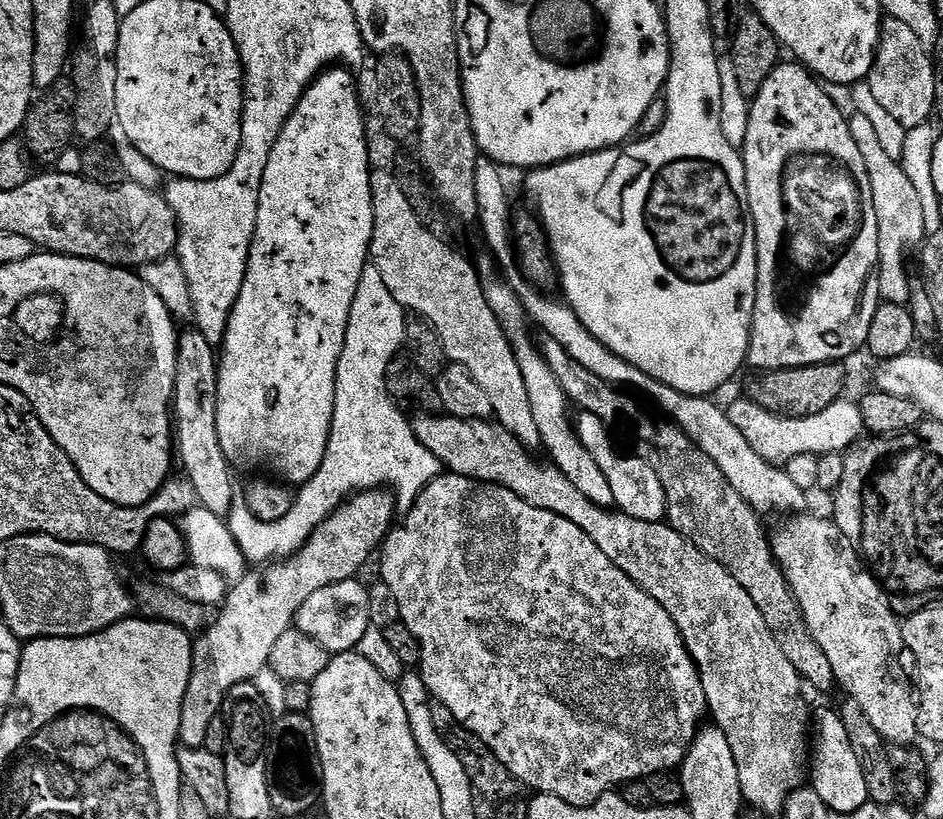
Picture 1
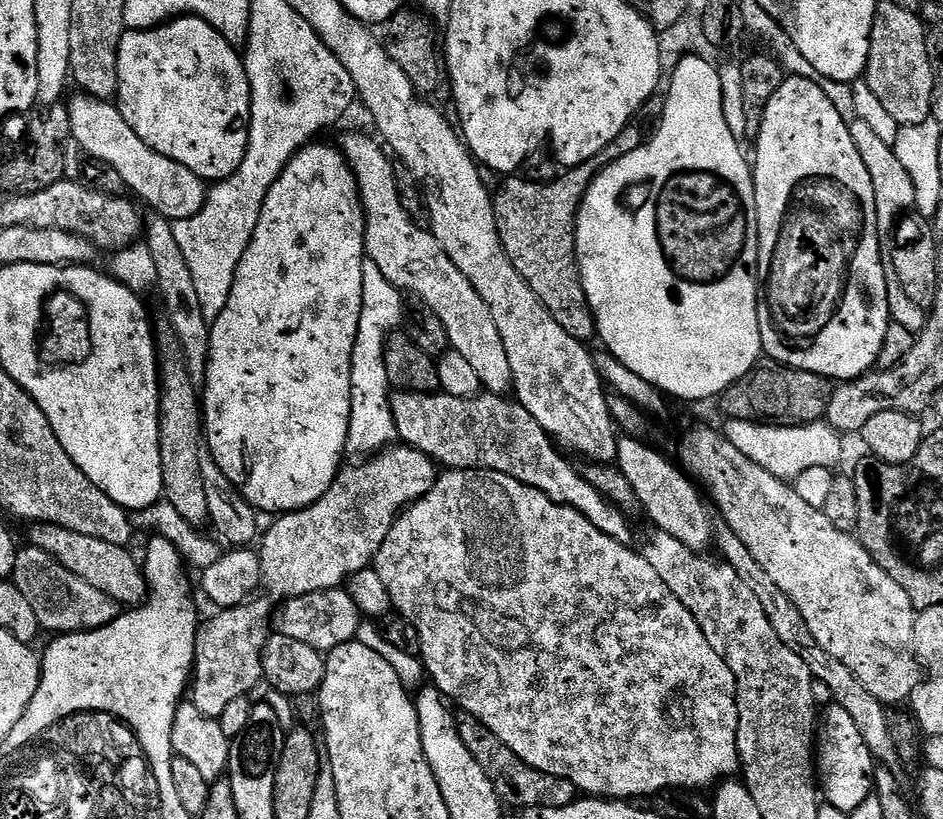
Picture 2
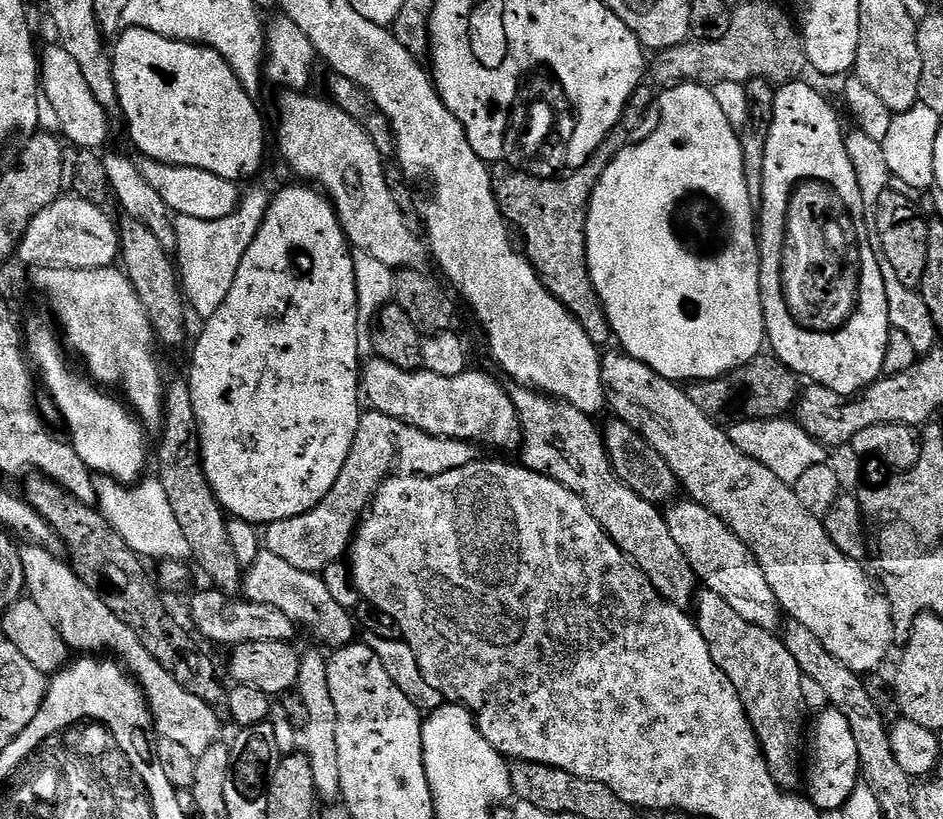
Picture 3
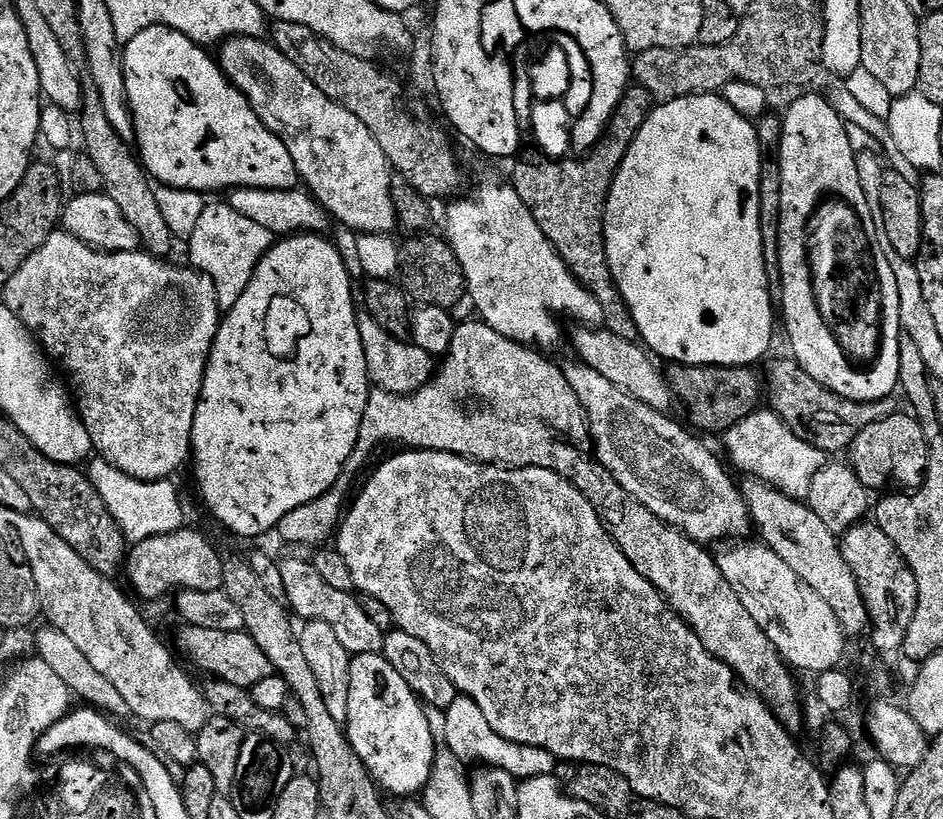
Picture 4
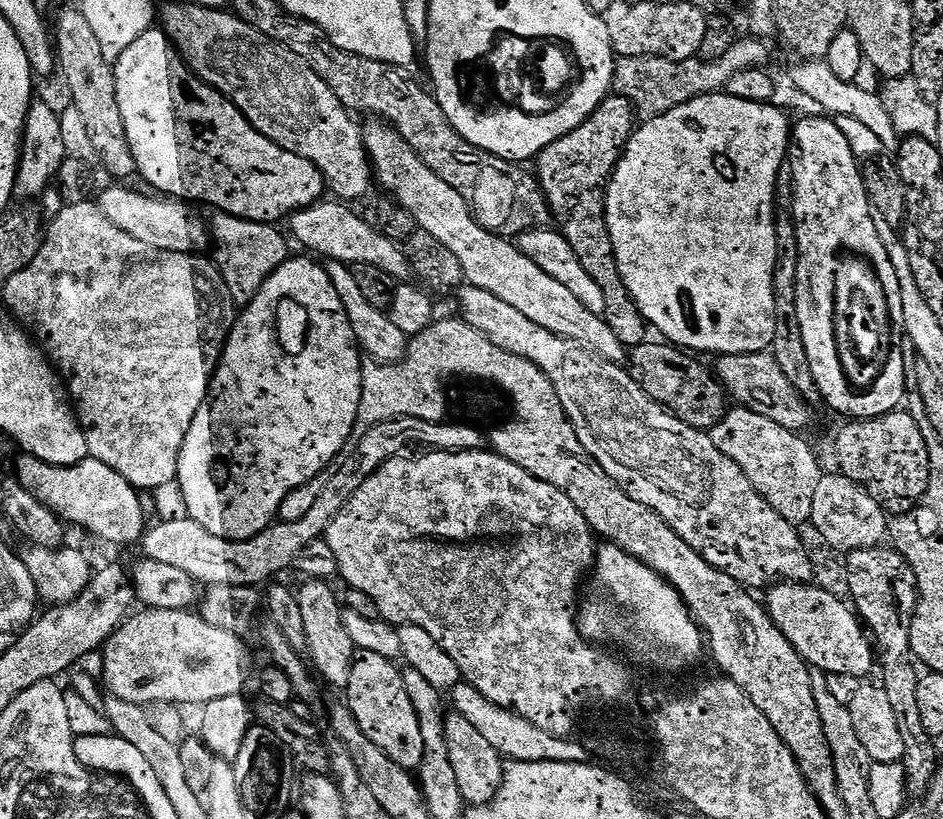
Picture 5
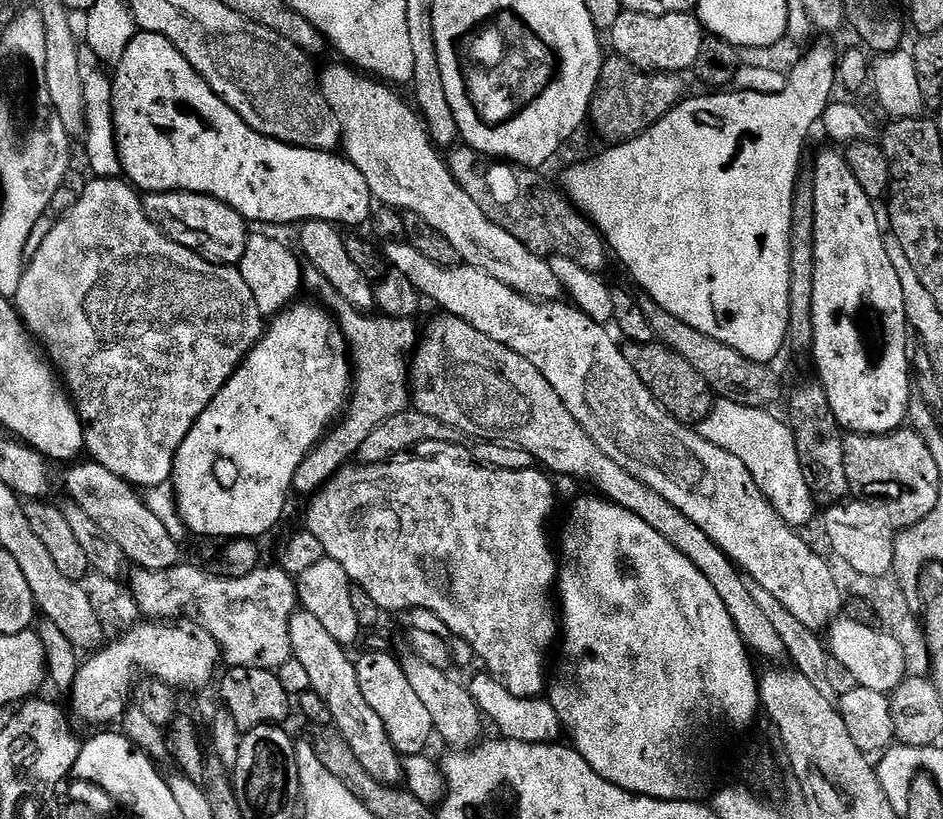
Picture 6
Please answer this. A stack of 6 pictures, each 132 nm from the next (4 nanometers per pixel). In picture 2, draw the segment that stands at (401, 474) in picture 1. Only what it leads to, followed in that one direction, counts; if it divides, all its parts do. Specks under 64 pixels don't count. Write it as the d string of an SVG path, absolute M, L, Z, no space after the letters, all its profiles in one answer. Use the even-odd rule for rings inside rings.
M364 262L364 309L358 322L356 345L352 351L352 413L348 423L347 447L356 452L376 454L397 443L396 423L392 417L390 385L384 361L386 335L384 328L392 328L404 312L401 289L395 288L374 266L374 262Z

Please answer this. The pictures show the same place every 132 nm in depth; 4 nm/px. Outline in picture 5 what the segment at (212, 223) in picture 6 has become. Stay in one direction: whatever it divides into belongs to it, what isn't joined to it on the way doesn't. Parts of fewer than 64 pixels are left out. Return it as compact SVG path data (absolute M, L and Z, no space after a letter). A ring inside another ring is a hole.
M128 186L116 187L120 188L108 188L104 193L101 191L99 193L101 196L98 196L102 214L106 214L106 218L110 218L114 226L126 230L126 234L130 234L132 238L138 238L138 242L146 242L146 246L154 246L158 250L193 254L204 254L209 251L209 221L207 219L204 221L195 212L197 209L191 203L181 202L175 198L161 198L147 191L131 192L130 189L124 188Z

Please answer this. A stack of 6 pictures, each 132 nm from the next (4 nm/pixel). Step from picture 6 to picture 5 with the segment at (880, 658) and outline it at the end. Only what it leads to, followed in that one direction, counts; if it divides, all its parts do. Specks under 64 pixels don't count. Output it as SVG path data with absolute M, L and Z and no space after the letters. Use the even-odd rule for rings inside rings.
M777 582L767 589L766 607L770 618L786 634L790 646L798 650L803 660L807 660L813 669L825 674L836 676L864 676L874 668L874 648L858 619L857 613L843 599L836 597L819 586L811 583L794 584L791 582Z

